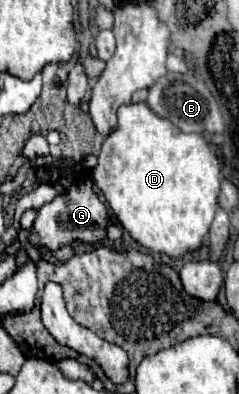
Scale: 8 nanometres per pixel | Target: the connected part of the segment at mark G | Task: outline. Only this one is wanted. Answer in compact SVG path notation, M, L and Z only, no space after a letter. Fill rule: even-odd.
M77 182L77 184L73 184L71 190L57 194L51 202L43 204L37 210L37 218L31 228L31 240L33 240L35 248L39 248L39 250L47 248L49 252L55 252L61 246L71 244L75 240L79 240L83 244L97 244L99 240L103 240L107 236L109 222L111 222L109 210L107 210L105 202L99 198L99 194L93 192L93 184Z

